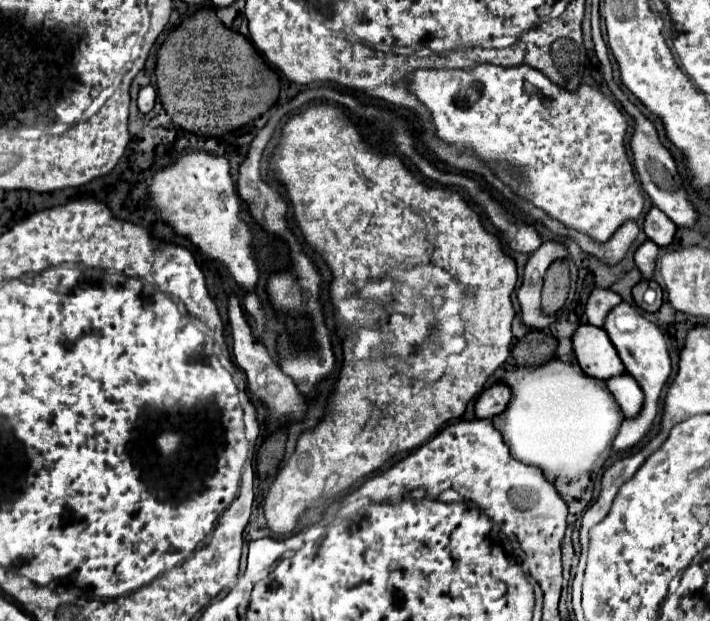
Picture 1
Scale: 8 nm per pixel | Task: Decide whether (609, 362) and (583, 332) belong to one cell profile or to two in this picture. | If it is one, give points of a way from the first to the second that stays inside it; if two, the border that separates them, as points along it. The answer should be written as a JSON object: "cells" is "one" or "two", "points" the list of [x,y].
{"cells":"one","points":[[596,347]]}

